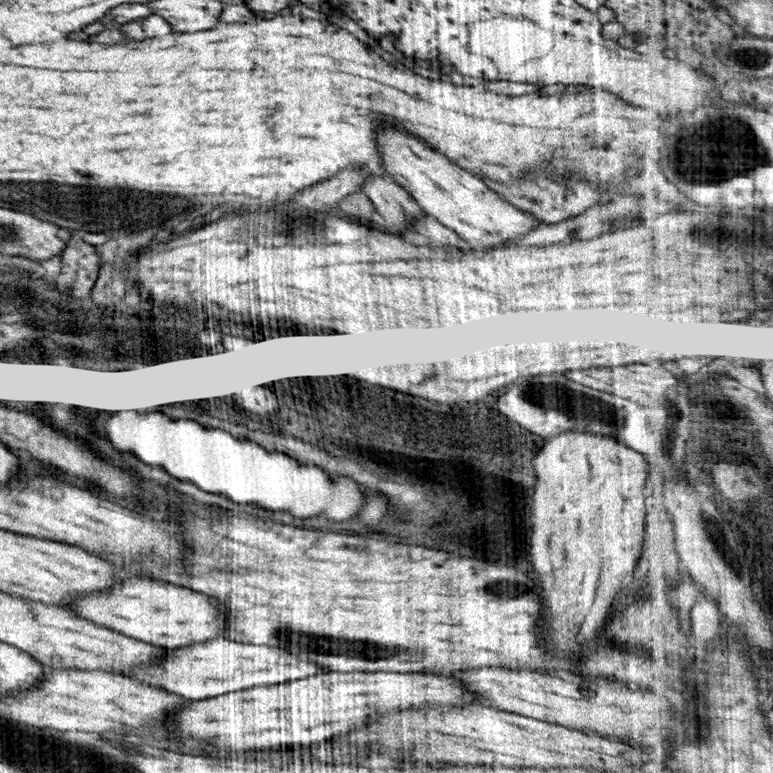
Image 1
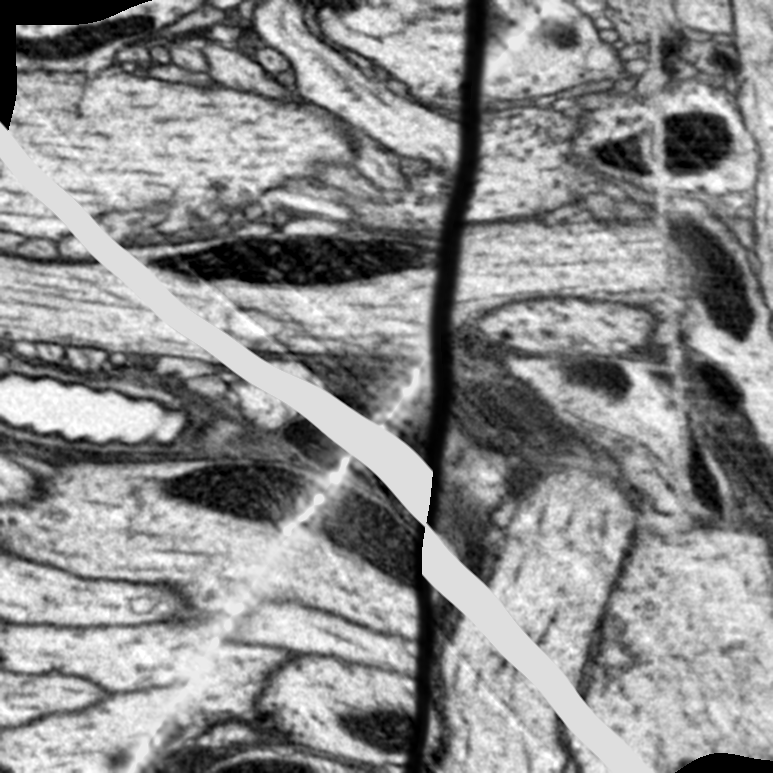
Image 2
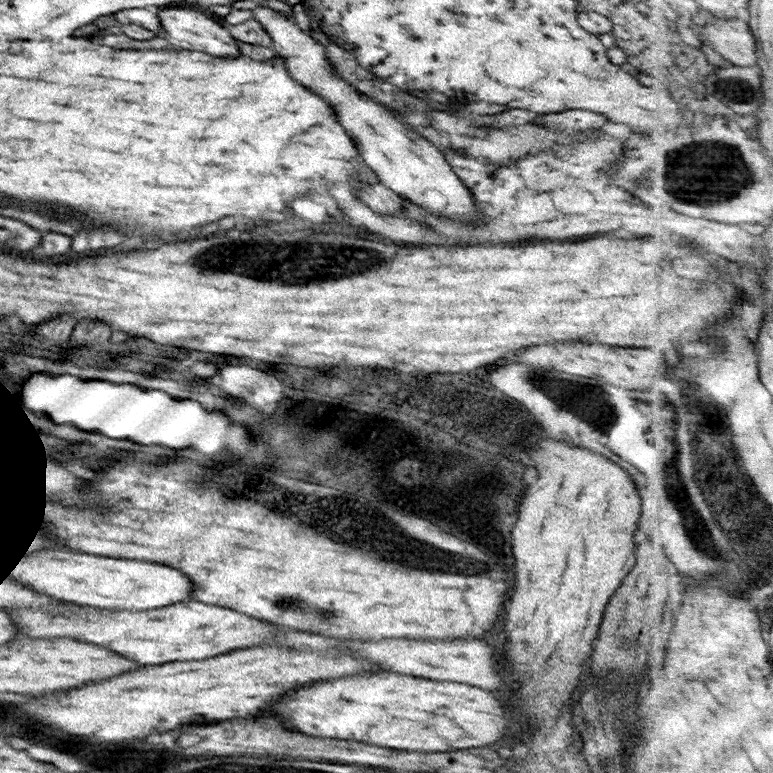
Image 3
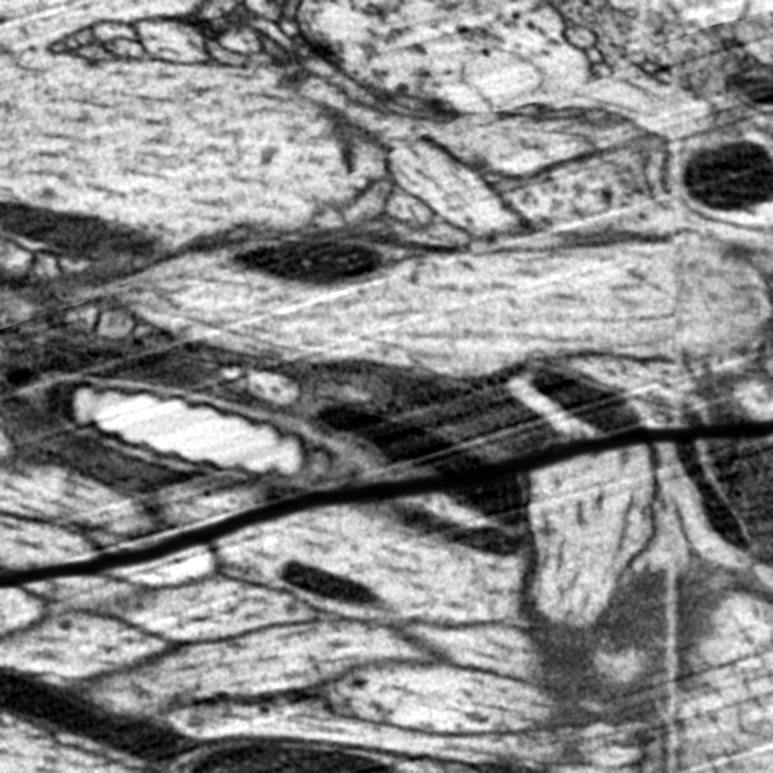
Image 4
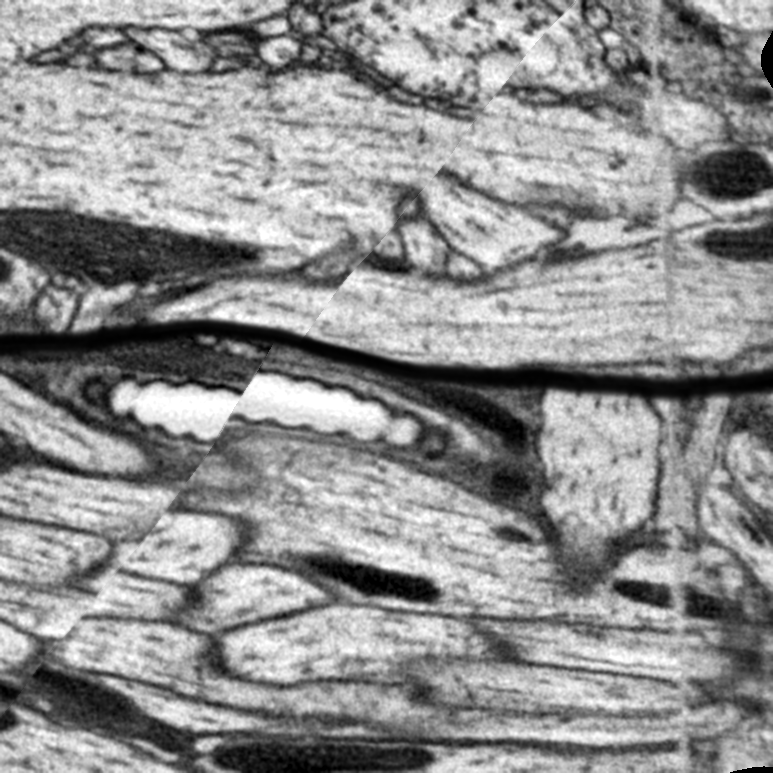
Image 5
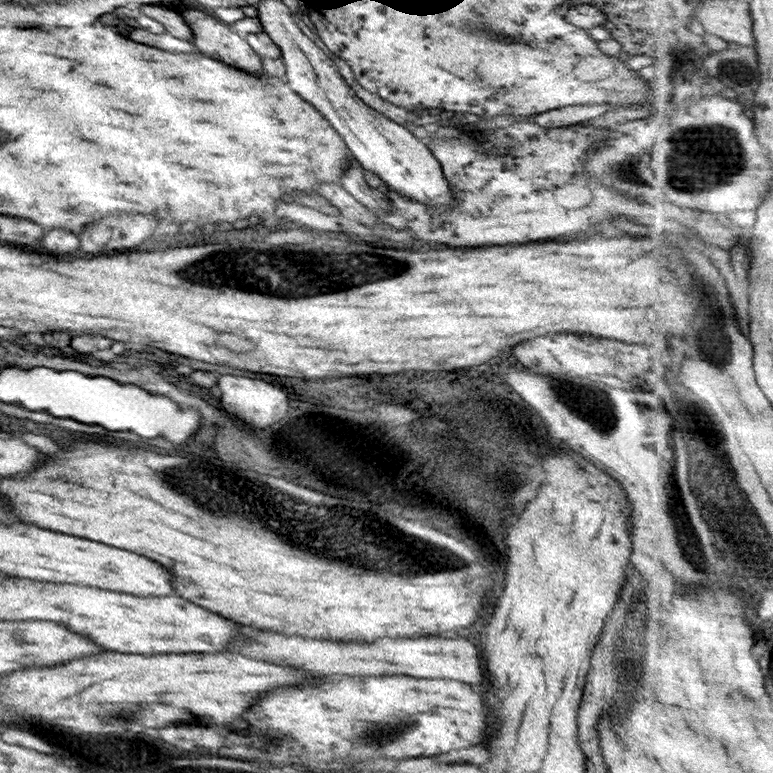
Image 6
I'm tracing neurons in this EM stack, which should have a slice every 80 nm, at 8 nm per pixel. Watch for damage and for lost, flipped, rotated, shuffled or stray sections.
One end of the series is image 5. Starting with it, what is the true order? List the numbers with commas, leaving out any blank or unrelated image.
5, 1, 4, 3, 6, 2

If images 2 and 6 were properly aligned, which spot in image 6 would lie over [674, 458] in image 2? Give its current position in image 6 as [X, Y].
[653, 500]

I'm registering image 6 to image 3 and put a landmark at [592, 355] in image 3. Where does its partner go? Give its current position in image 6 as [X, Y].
[594, 354]

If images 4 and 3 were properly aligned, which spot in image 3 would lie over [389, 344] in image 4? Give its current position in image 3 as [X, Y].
[370, 340]

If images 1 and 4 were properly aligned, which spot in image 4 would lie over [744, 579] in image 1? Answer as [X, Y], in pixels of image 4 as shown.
[760, 560]

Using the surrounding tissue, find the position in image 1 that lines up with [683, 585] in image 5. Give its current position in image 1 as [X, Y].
[664, 639]

